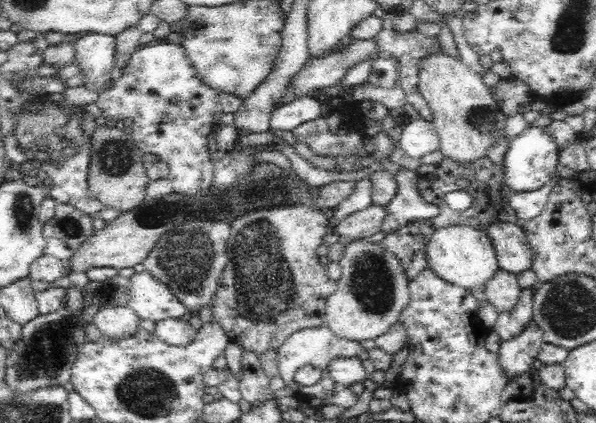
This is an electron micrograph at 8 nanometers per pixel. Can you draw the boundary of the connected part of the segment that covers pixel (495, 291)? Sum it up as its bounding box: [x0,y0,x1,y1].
[481,271,523,313]

